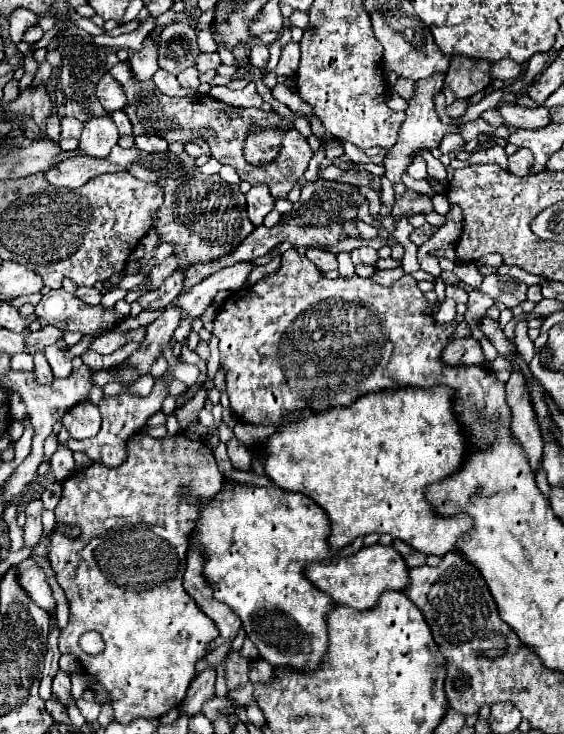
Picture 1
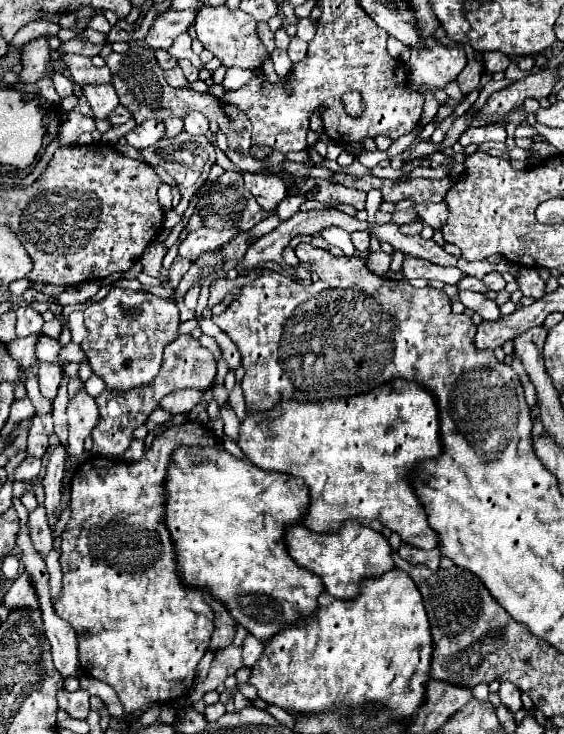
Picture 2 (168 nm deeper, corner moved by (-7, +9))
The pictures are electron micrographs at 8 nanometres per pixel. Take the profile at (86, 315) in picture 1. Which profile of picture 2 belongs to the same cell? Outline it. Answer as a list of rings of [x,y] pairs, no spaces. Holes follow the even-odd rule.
[[[113,287],[101,301],[91,303],[83,311],[83,315],[85,315],[85,327],[89,331],[89,337],[87,341],[81,343],[81,347],[87,353],[95,375],[99,375],[109,389],[121,389],[121,391],[147,385],[157,377],[163,349],[167,343],[171,343],[177,337],[177,327],[179,327],[177,323],[179,309],[173,301],[155,297],[147,291],[129,291],[121,287]]]

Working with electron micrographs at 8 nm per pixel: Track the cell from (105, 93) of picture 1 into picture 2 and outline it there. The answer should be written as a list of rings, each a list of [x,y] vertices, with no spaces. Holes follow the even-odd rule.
[[[65,55],[63,61],[69,67],[71,79],[79,87],[83,87],[83,85],[111,85],[113,83],[111,69],[107,65],[95,67],[91,63],[91,59],[85,55]]]

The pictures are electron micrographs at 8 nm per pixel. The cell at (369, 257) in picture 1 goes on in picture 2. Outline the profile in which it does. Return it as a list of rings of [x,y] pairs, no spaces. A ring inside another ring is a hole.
[[[355,231],[355,233],[351,233],[351,241],[357,251],[369,251],[369,233]]]

